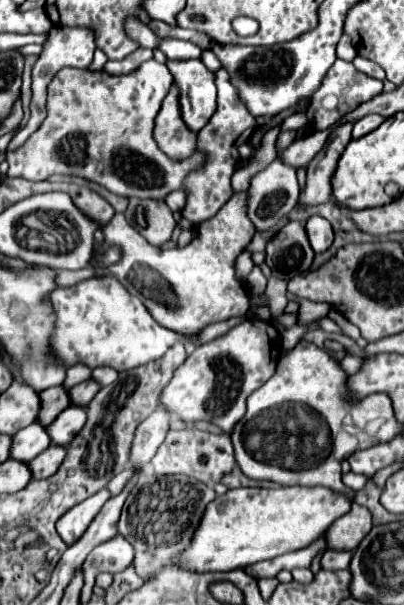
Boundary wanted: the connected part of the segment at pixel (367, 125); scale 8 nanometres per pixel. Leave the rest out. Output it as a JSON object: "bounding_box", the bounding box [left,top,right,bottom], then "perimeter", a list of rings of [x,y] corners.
{"bounding_box":[352,115,384,139],"perimeter":[[[366,115],[366,117],[362,117],[358,123],[354,123],[352,137],[354,137],[354,139],[358,139],[358,137],[362,137],[362,135],[366,135],[366,133],[374,131],[376,127],[380,127],[380,125],[382,125],[382,121],[384,121],[384,117],[382,117],[382,115]]]}

